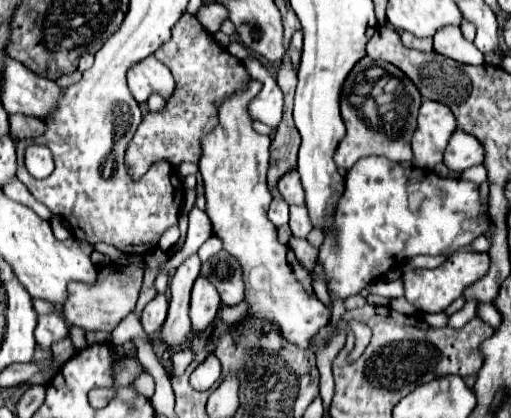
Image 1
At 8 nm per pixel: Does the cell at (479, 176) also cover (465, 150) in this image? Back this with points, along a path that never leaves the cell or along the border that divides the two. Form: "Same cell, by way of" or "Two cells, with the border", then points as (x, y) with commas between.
Two cells, with the border (461, 174), (464, 171), (466, 171), (466, 169), (474, 167), (474, 165), (483, 164)

